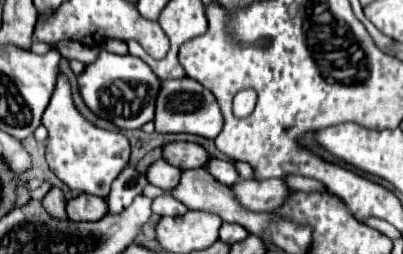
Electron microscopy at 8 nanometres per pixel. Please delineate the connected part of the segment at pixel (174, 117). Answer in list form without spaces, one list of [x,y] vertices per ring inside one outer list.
[[[184,77],[184,79],[162,83],[154,125],[158,133],[192,133],[192,135],[216,139],[216,135],[224,127],[224,117],[222,117],[216,97],[206,87],[202,87],[198,81]]]

